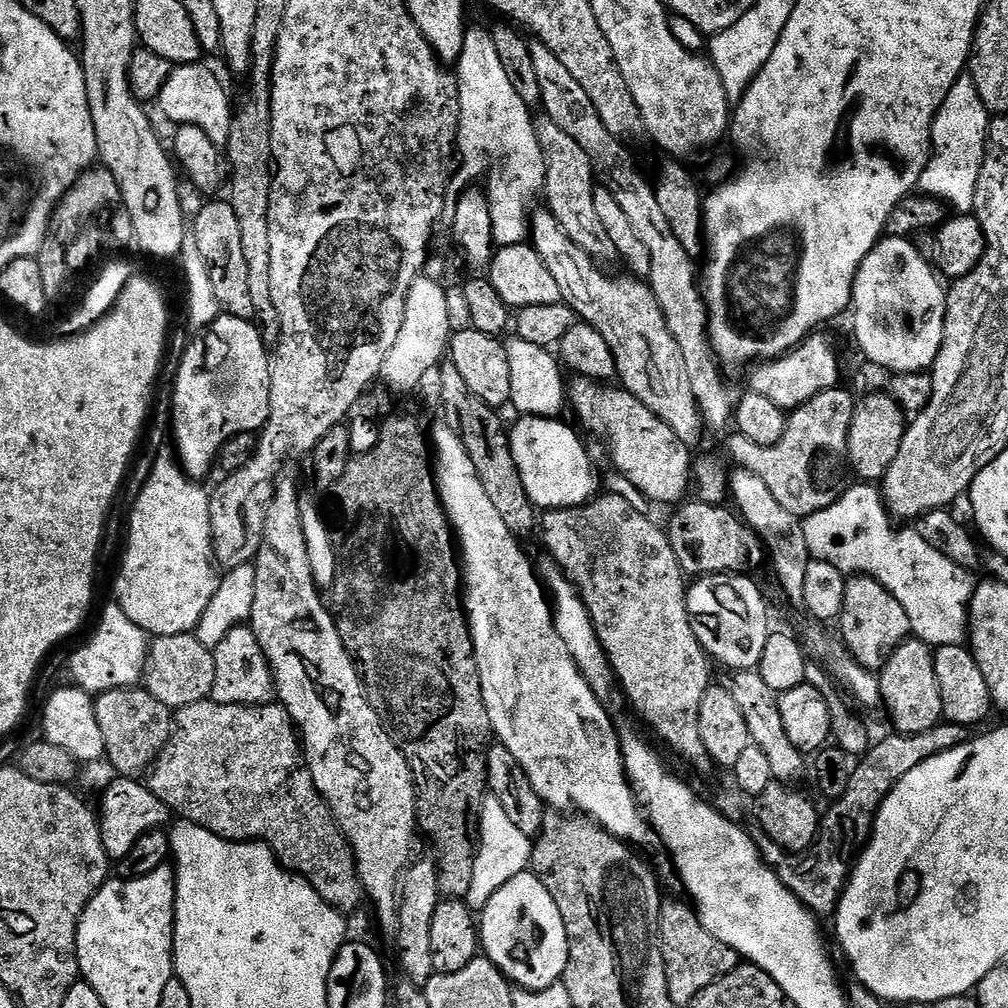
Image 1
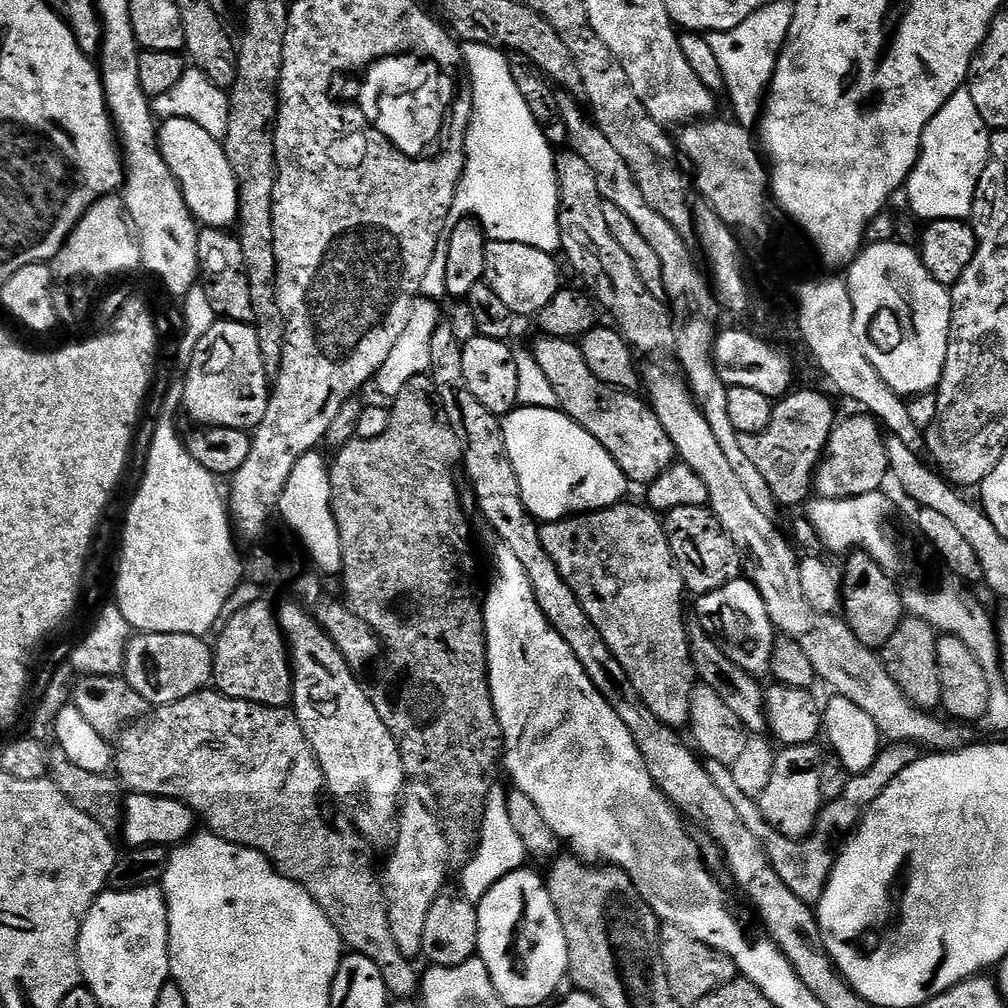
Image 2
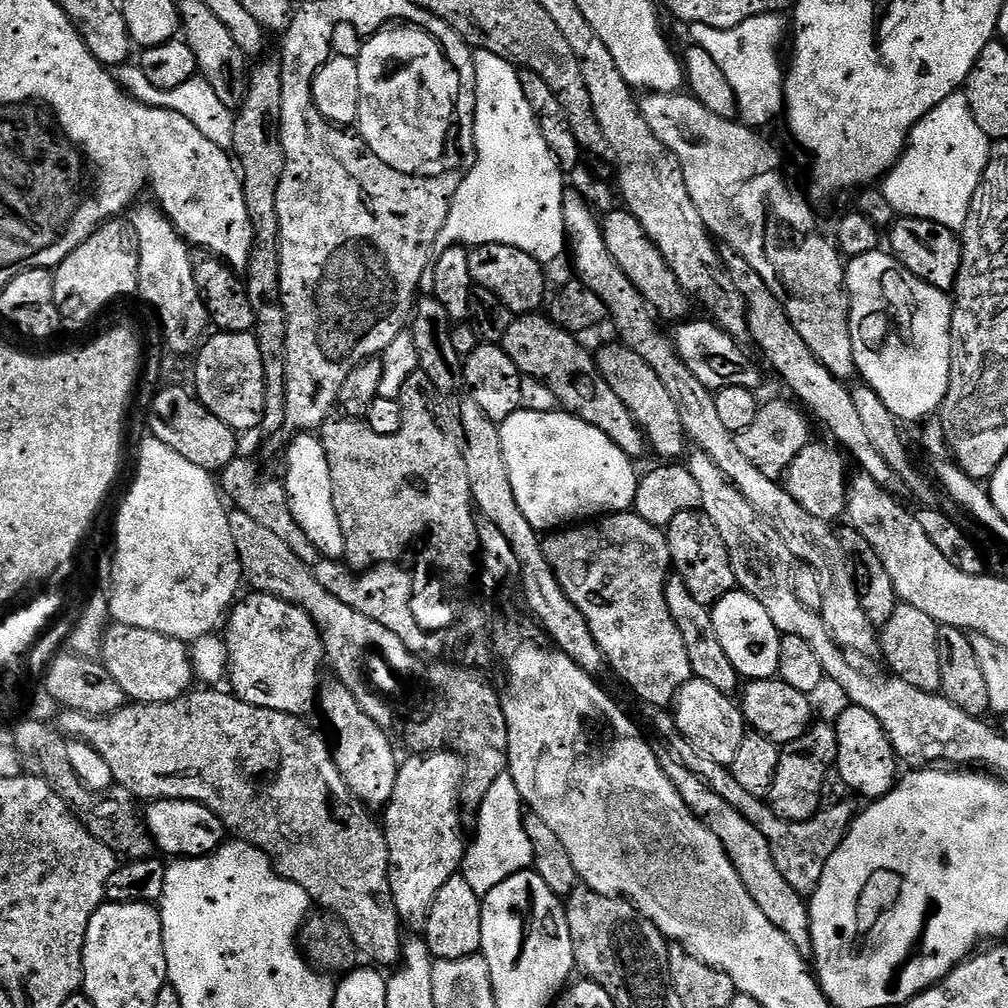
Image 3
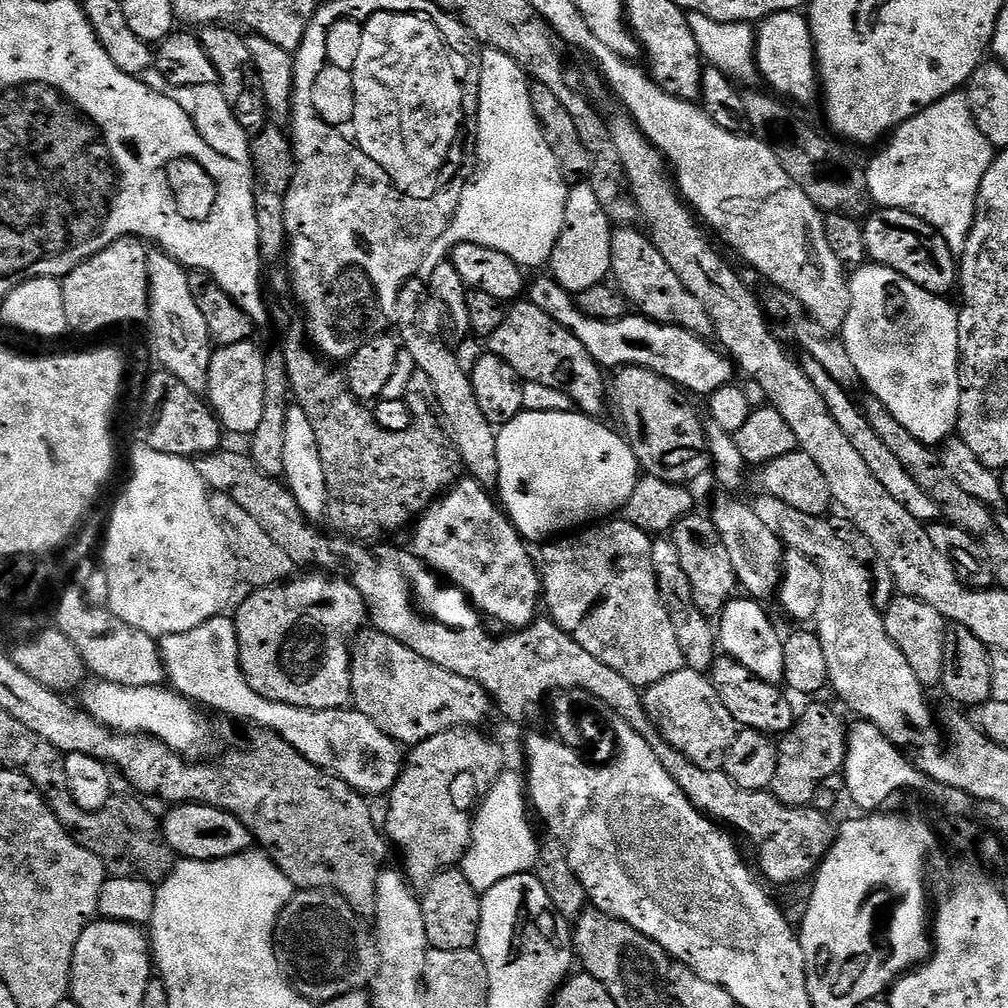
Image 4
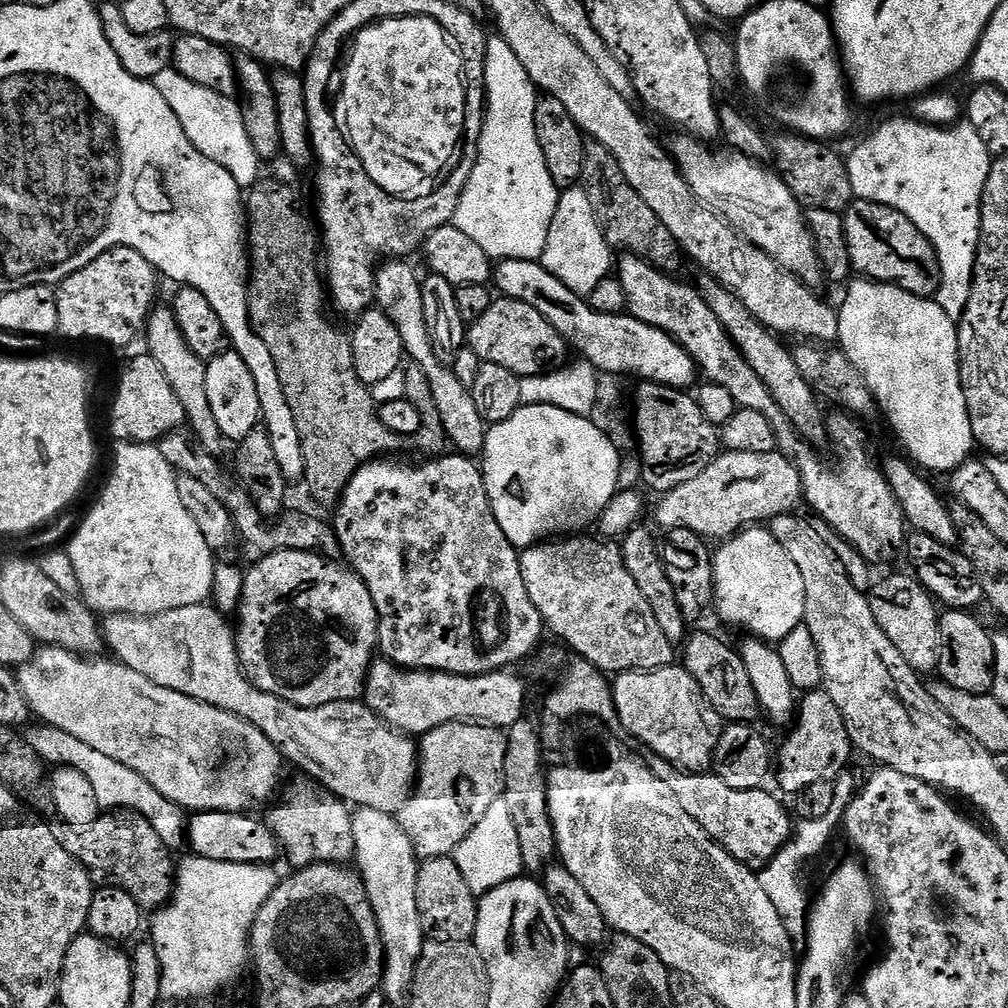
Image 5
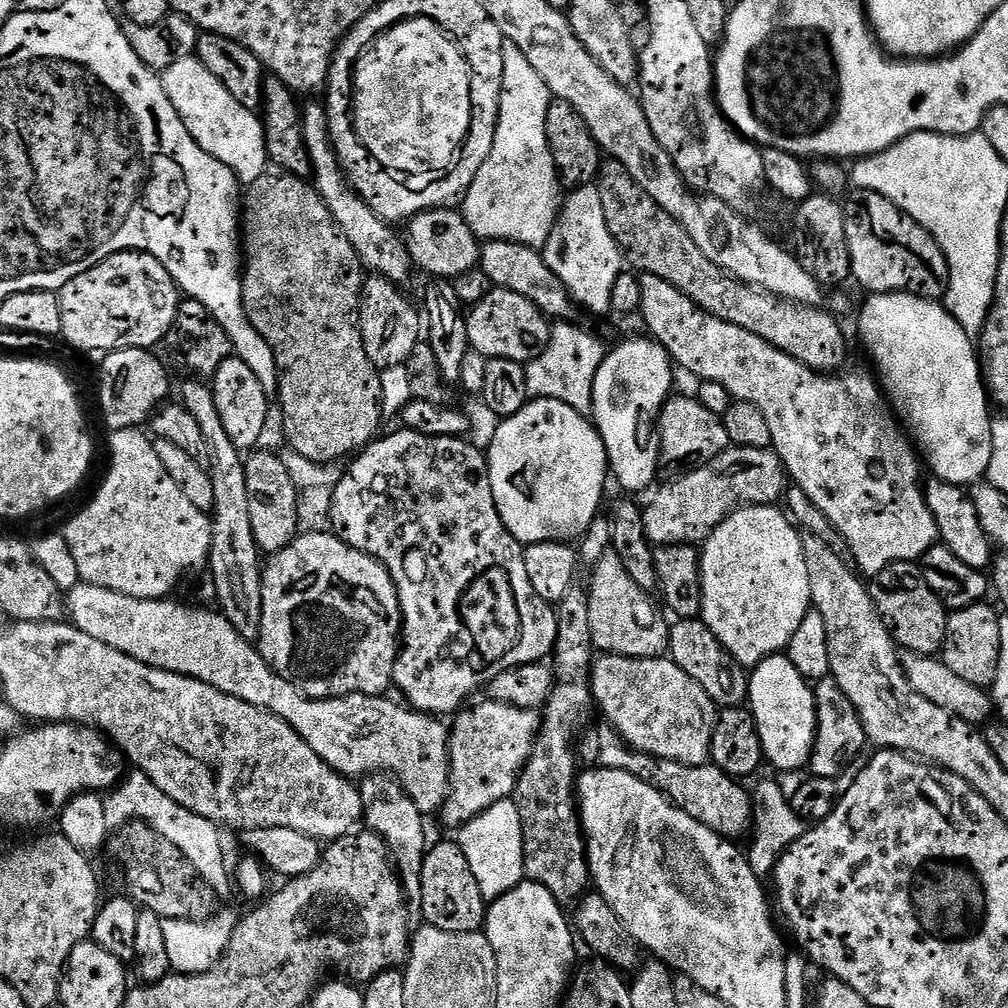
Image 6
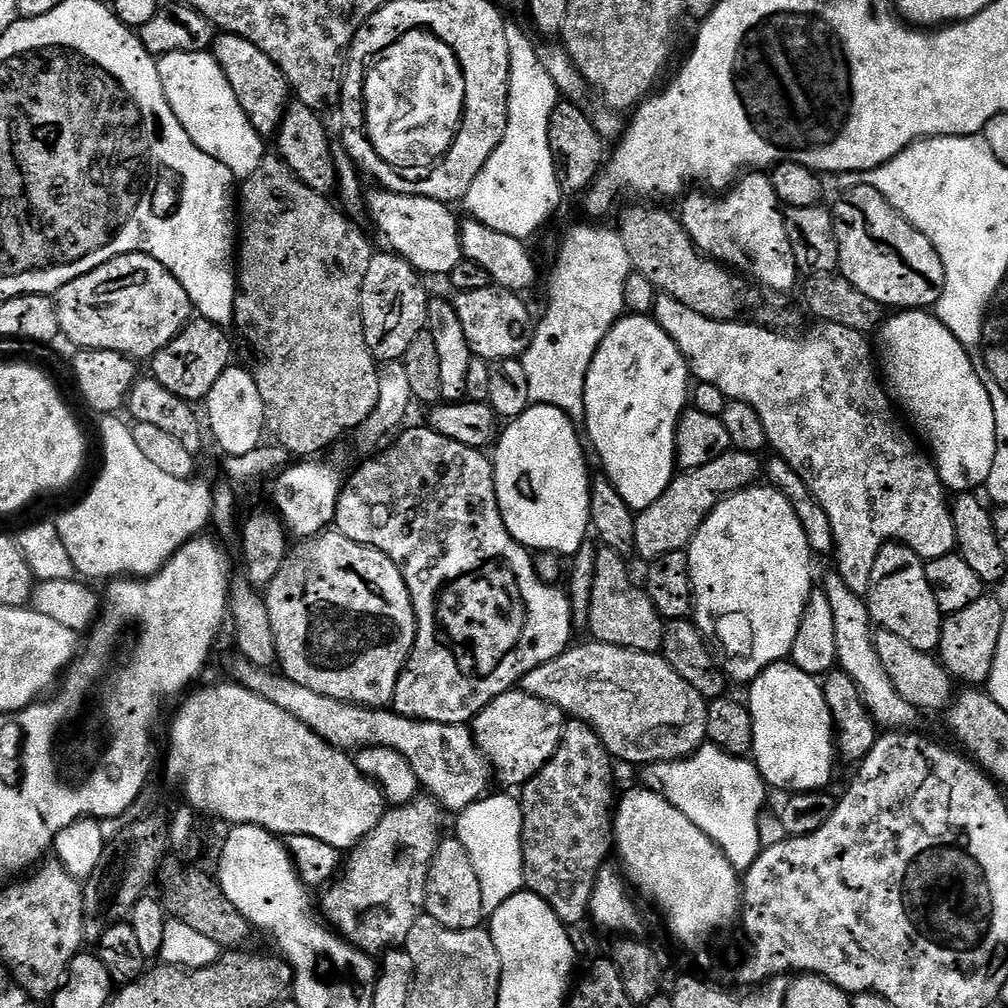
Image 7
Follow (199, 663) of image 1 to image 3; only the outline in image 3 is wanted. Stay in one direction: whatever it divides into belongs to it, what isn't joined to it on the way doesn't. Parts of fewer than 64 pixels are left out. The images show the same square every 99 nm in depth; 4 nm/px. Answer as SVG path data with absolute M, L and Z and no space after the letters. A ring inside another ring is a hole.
M117 623L109 625L102 641L100 658L125 697L135 703L161 704L173 701L189 691L194 682L195 672L187 643L141 627Z

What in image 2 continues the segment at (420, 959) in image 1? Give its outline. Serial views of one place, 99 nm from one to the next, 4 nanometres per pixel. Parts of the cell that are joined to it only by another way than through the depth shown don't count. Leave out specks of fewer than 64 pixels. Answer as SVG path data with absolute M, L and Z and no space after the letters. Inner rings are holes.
M405 799L396 818L396 830L390 844L391 848L388 865L382 868L386 914L390 918L390 930L394 933L394 942L398 942L398 950L402 950L402 954L406 954L408 960L415 961L422 953L422 934L426 930L426 918L430 914L430 906L434 906L434 898L438 898L438 894L445 891L449 883L447 882L448 868L450 869L448 843L439 815L433 809L431 812L420 800Z

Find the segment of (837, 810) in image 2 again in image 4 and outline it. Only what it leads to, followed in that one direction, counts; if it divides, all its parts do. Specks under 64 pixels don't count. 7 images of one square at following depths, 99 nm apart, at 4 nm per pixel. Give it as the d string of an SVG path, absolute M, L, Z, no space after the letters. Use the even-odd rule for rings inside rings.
M666 741L660 744L660 748L653 750L654 754L658 754L662 766L666 766L668 773L676 779L678 786L698 812L707 814L721 825L729 824L760 851L760 868L764 871L765 881L790 884L794 880L804 880L808 875L809 879L823 864L824 857L832 849L834 839L834 824L832 828L831 822L828 821L831 819L825 813L811 806L786 806L777 796L772 795L771 791L742 790L722 770L704 772Z

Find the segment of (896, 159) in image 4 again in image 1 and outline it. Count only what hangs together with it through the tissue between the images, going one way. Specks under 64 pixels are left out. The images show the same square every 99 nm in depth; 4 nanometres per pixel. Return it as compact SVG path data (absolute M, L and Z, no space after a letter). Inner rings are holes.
M967 74L958 77L954 86L950 86L950 94L946 94L932 123L932 154L918 185L923 195L943 202L960 214L973 211L978 174L984 165L989 123L990 113L982 98L978 98L978 86L974 86L972 77Z

